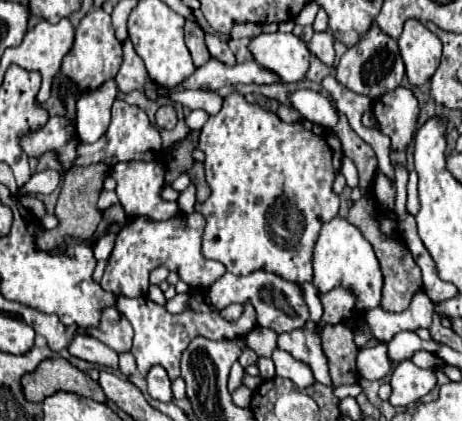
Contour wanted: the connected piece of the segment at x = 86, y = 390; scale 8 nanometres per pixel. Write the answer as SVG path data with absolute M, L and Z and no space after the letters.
M61 357L45 359L37 367L37 371L27 373L21 383L23 383L27 401L33 401L33 403L41 403L45 397L57 391L77 393L81 397L89 397L99 403L107 401L97 381L93 381L87 373L79 371L67 359L61 359Z

